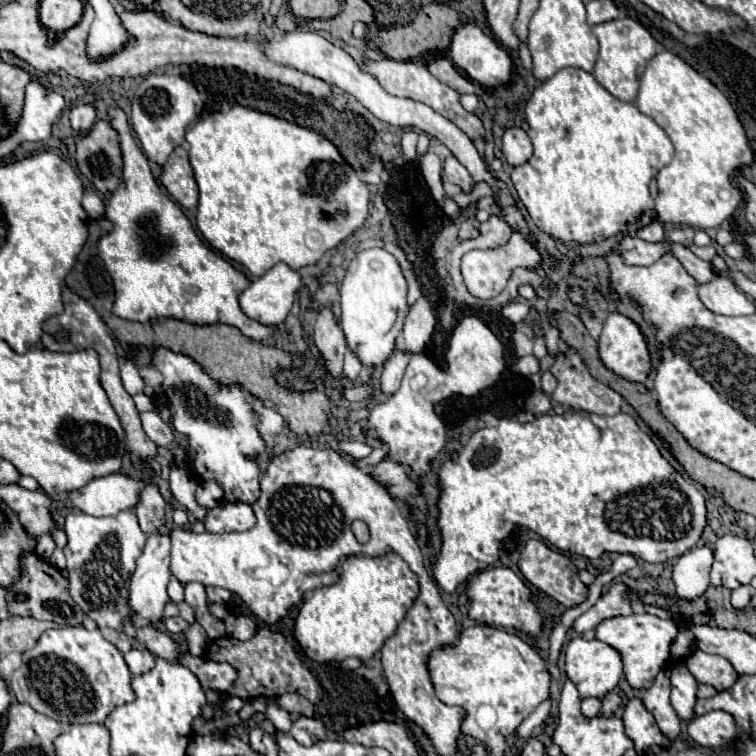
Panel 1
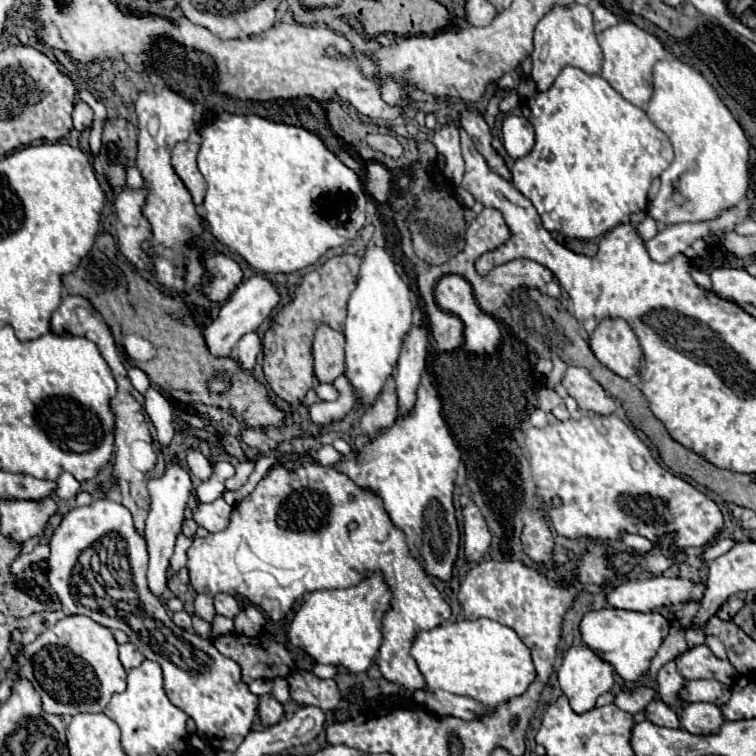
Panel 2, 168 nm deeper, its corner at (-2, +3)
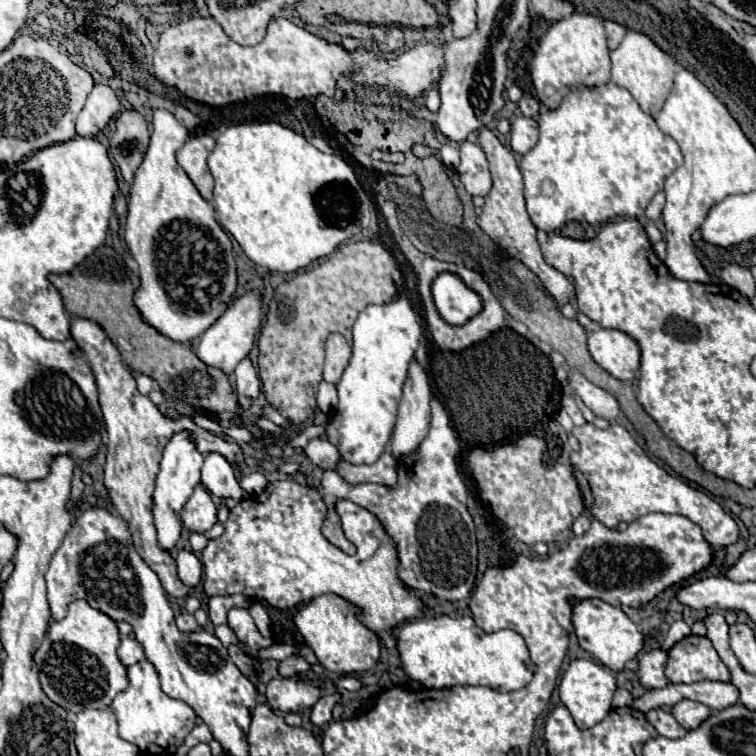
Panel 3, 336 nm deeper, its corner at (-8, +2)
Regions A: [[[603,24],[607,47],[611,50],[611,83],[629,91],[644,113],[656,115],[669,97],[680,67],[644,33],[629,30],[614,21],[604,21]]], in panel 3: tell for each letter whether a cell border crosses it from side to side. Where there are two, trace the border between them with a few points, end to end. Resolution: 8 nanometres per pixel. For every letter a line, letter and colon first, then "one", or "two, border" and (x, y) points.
A: two, border (629, 30), (623, 36), (619, 45), (611, 50)

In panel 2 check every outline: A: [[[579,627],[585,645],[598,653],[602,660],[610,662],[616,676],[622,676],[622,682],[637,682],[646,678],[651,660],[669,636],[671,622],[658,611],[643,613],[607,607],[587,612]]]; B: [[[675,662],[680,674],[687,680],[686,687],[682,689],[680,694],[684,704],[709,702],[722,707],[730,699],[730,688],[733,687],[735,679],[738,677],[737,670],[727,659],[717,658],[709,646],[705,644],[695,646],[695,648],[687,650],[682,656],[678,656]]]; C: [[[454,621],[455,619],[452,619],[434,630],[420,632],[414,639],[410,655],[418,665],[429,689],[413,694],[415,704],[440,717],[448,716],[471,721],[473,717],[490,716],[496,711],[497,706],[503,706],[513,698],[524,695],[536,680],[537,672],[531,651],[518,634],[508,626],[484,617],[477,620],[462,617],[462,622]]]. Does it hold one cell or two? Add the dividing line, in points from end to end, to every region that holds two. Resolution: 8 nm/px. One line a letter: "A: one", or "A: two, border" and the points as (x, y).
A: one
B: two, border (687, 681), (711, 678), (717, 679), (729, 688)
C: one

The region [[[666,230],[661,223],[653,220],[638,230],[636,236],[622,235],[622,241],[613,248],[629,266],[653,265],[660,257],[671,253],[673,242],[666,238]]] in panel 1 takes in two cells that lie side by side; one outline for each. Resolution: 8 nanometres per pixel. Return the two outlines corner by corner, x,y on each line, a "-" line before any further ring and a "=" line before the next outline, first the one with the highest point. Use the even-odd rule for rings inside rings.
653,220
644,228
638,230
636,237
647,242
657,243
662,241
666,236
666,227
658,221
=
622,235
620,239
622,241
618,245
613,245
613,248
617,250
617,254
620,254
629,266
653,265
660,257
671,253
673,244
666,237
657,243
647,242
629,235

